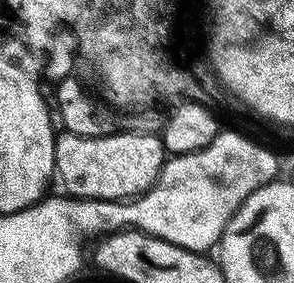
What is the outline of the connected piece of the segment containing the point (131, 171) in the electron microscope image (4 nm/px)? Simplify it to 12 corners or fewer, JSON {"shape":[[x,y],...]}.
{"shape":[[59,134],[65,194],[133,201],[168,162],[157,135]]}

